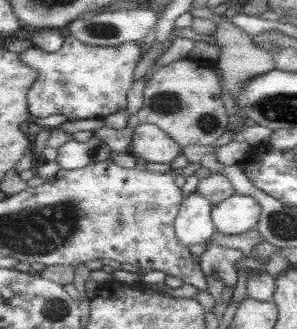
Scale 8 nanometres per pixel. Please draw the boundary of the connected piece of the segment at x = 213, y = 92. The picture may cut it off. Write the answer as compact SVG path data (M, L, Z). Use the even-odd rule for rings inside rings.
M182 58L180 63L172 63L172 67L168 69L170 73L176 71L176 75L166 75L162 73L162 67L159 67L156 75L149 76L143 87L142 106L128 116L127 126L150 123L161 129L180 147L190 144L211 145L222 133L228 131L229 124L220 98L219 75L210 64L195 64L186 58ZM170 77L176 77L176 81L170 81Z

